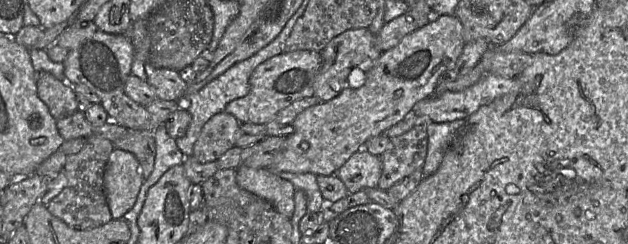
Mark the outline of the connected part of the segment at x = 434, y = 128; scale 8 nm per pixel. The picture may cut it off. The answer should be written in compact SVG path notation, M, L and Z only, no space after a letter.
M457 119L444 123L430 122L426 125L428 149L422 167L423 177L431 176L437 171L452 138L465 123L465 119Z

